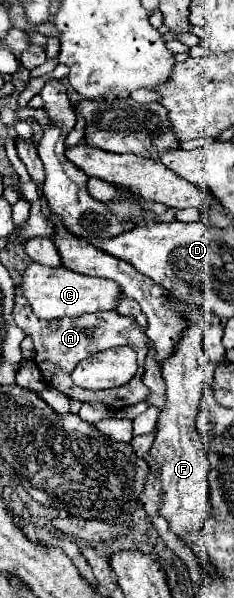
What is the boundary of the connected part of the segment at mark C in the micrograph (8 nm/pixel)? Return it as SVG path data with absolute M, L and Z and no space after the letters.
M31 264L25 268L21 276L21 294L31 304L33 312L41 320L55 320L55 318L75 318L89 312L99 310L113 310L117 304L117 296L121 294L119 286L113 280L105 278L91 278L79 272L71 272L69 268L47 268L41 264Z

